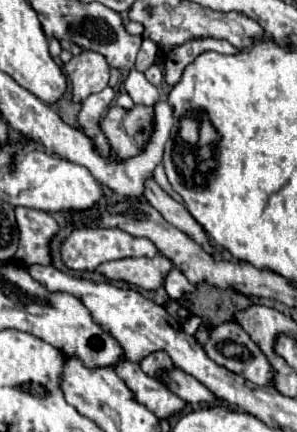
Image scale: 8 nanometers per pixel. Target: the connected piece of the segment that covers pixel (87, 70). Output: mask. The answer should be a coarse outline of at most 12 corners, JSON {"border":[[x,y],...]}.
{"border":[[81,51],[65,65],[73,99],[85,101],[109,83],[97,51]]}

